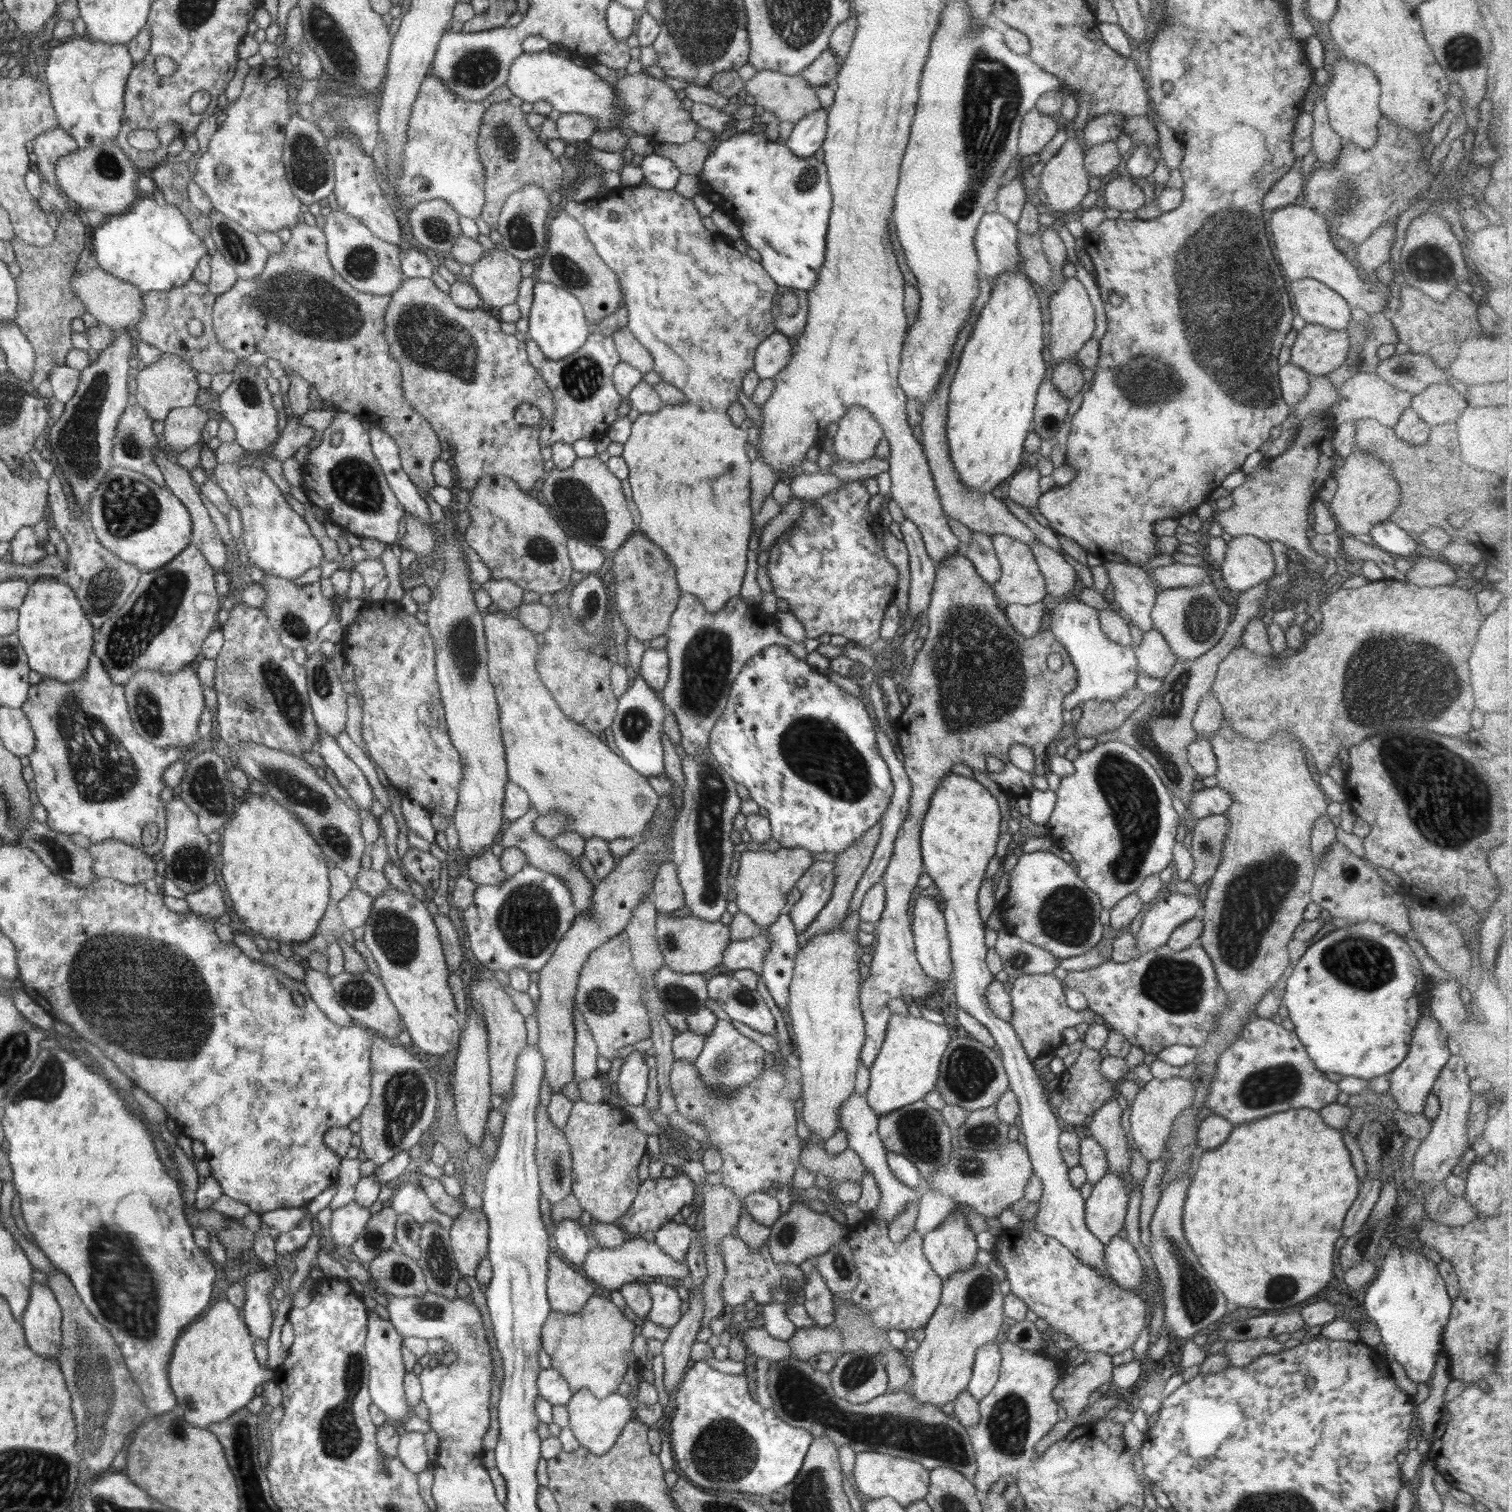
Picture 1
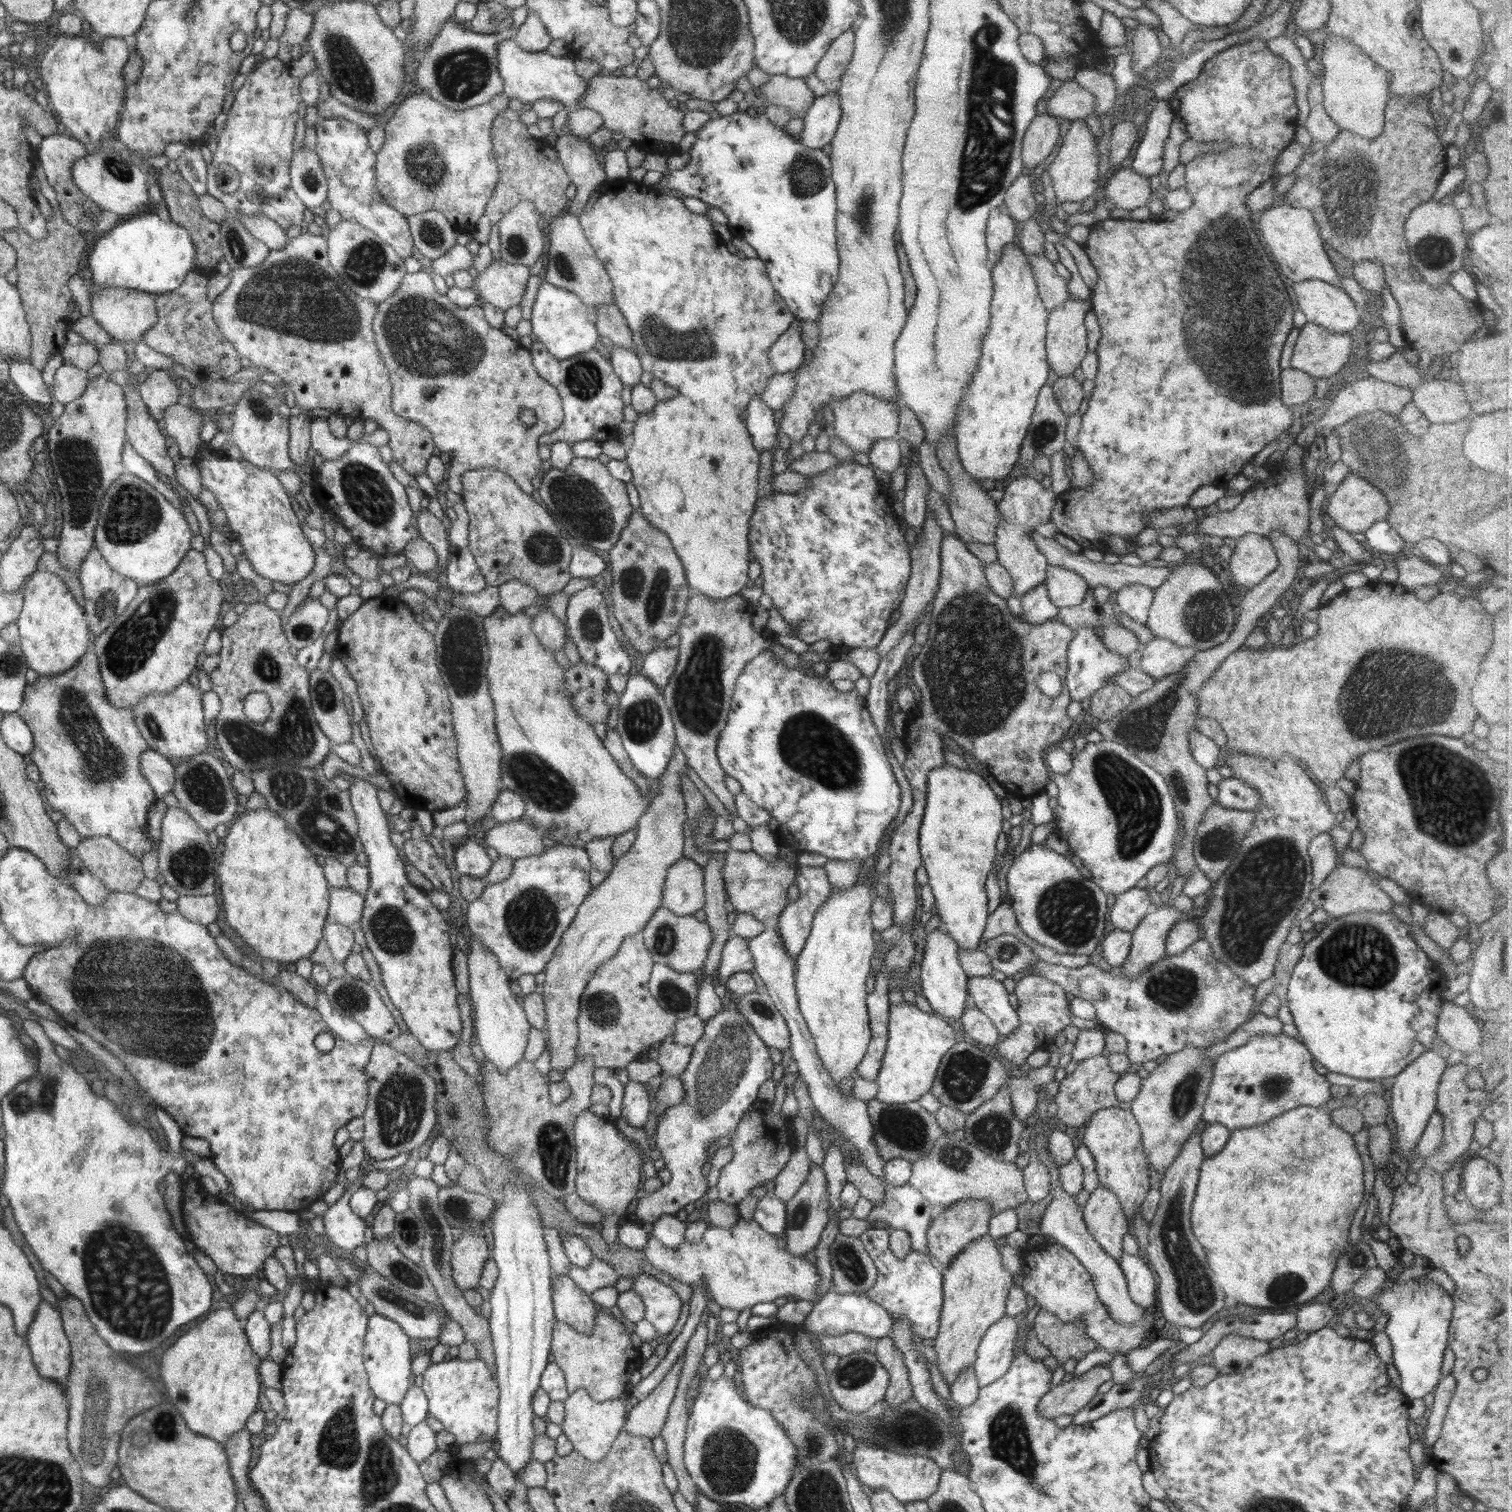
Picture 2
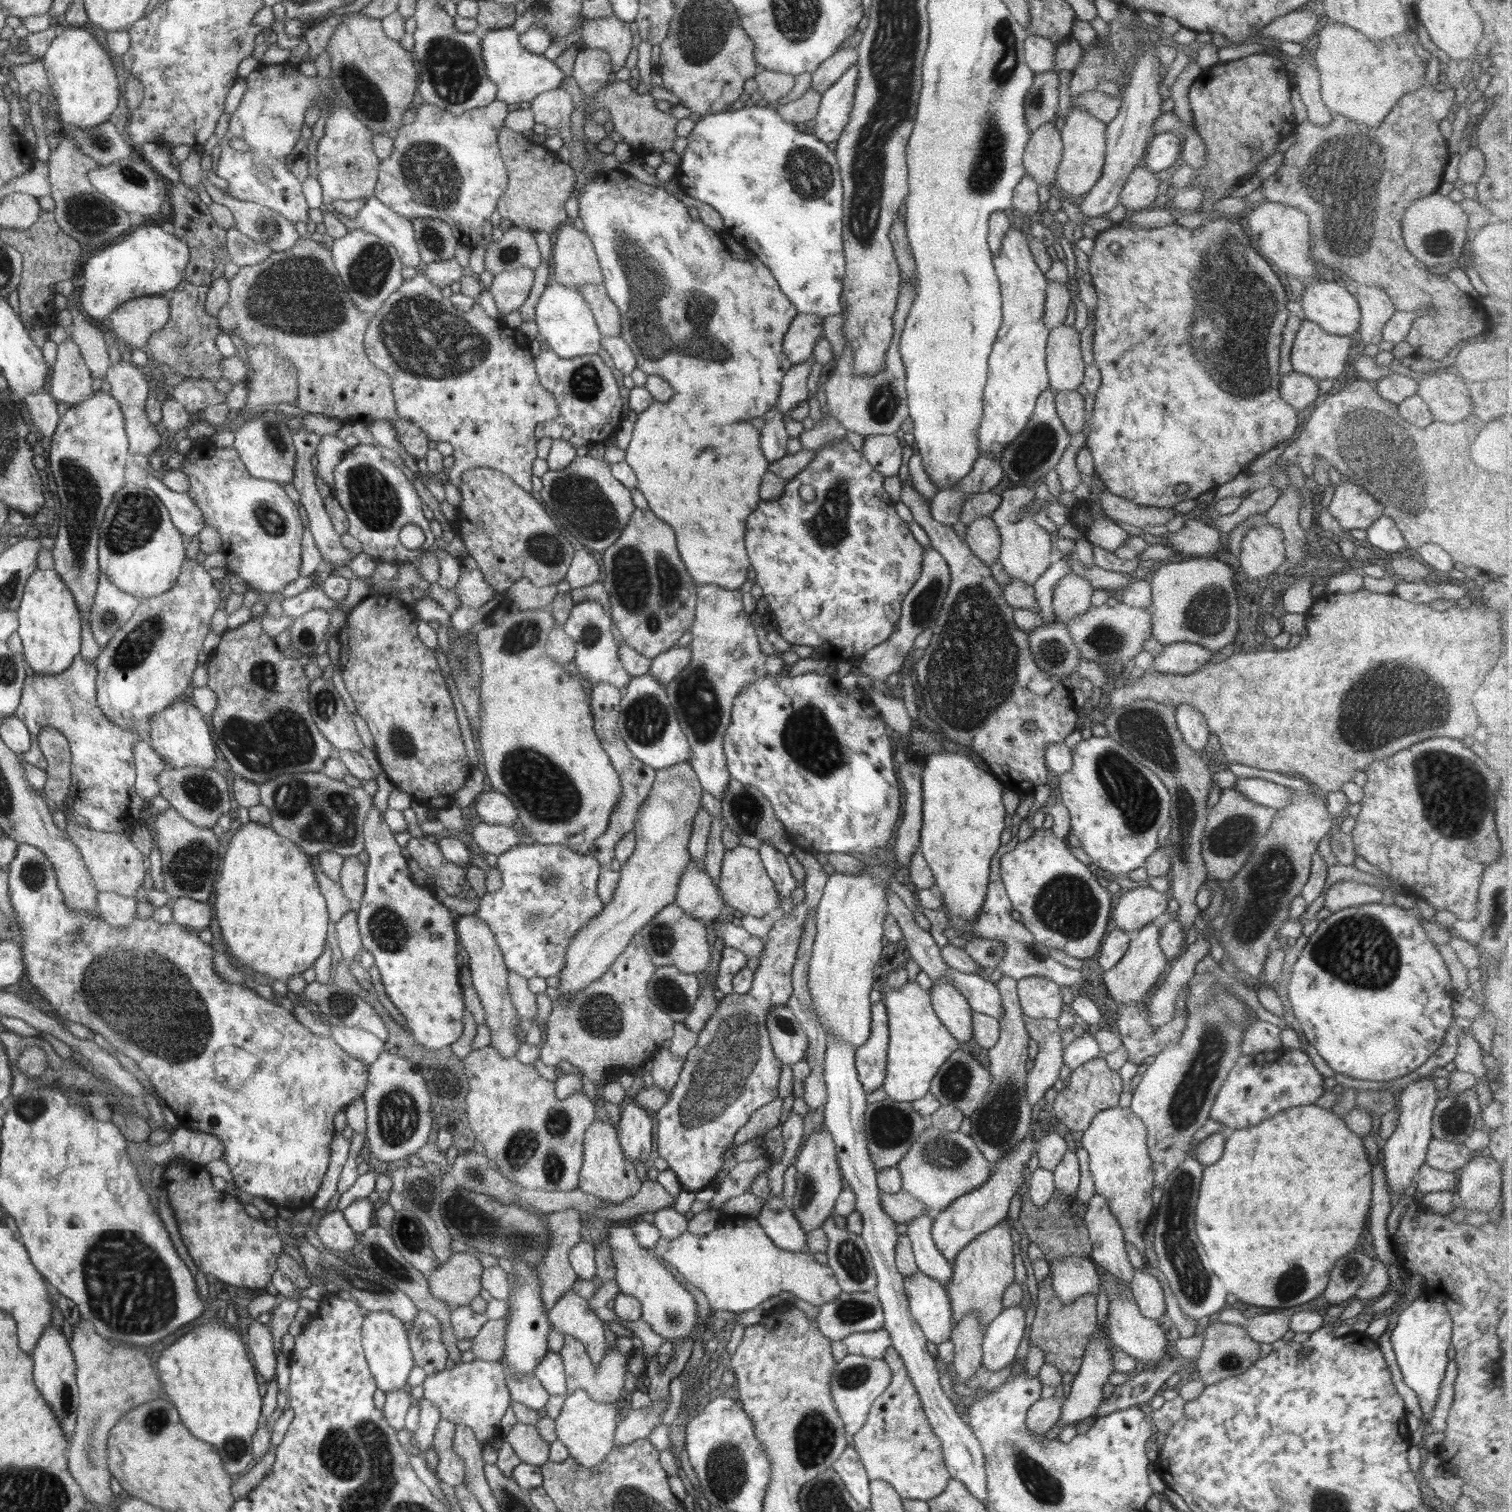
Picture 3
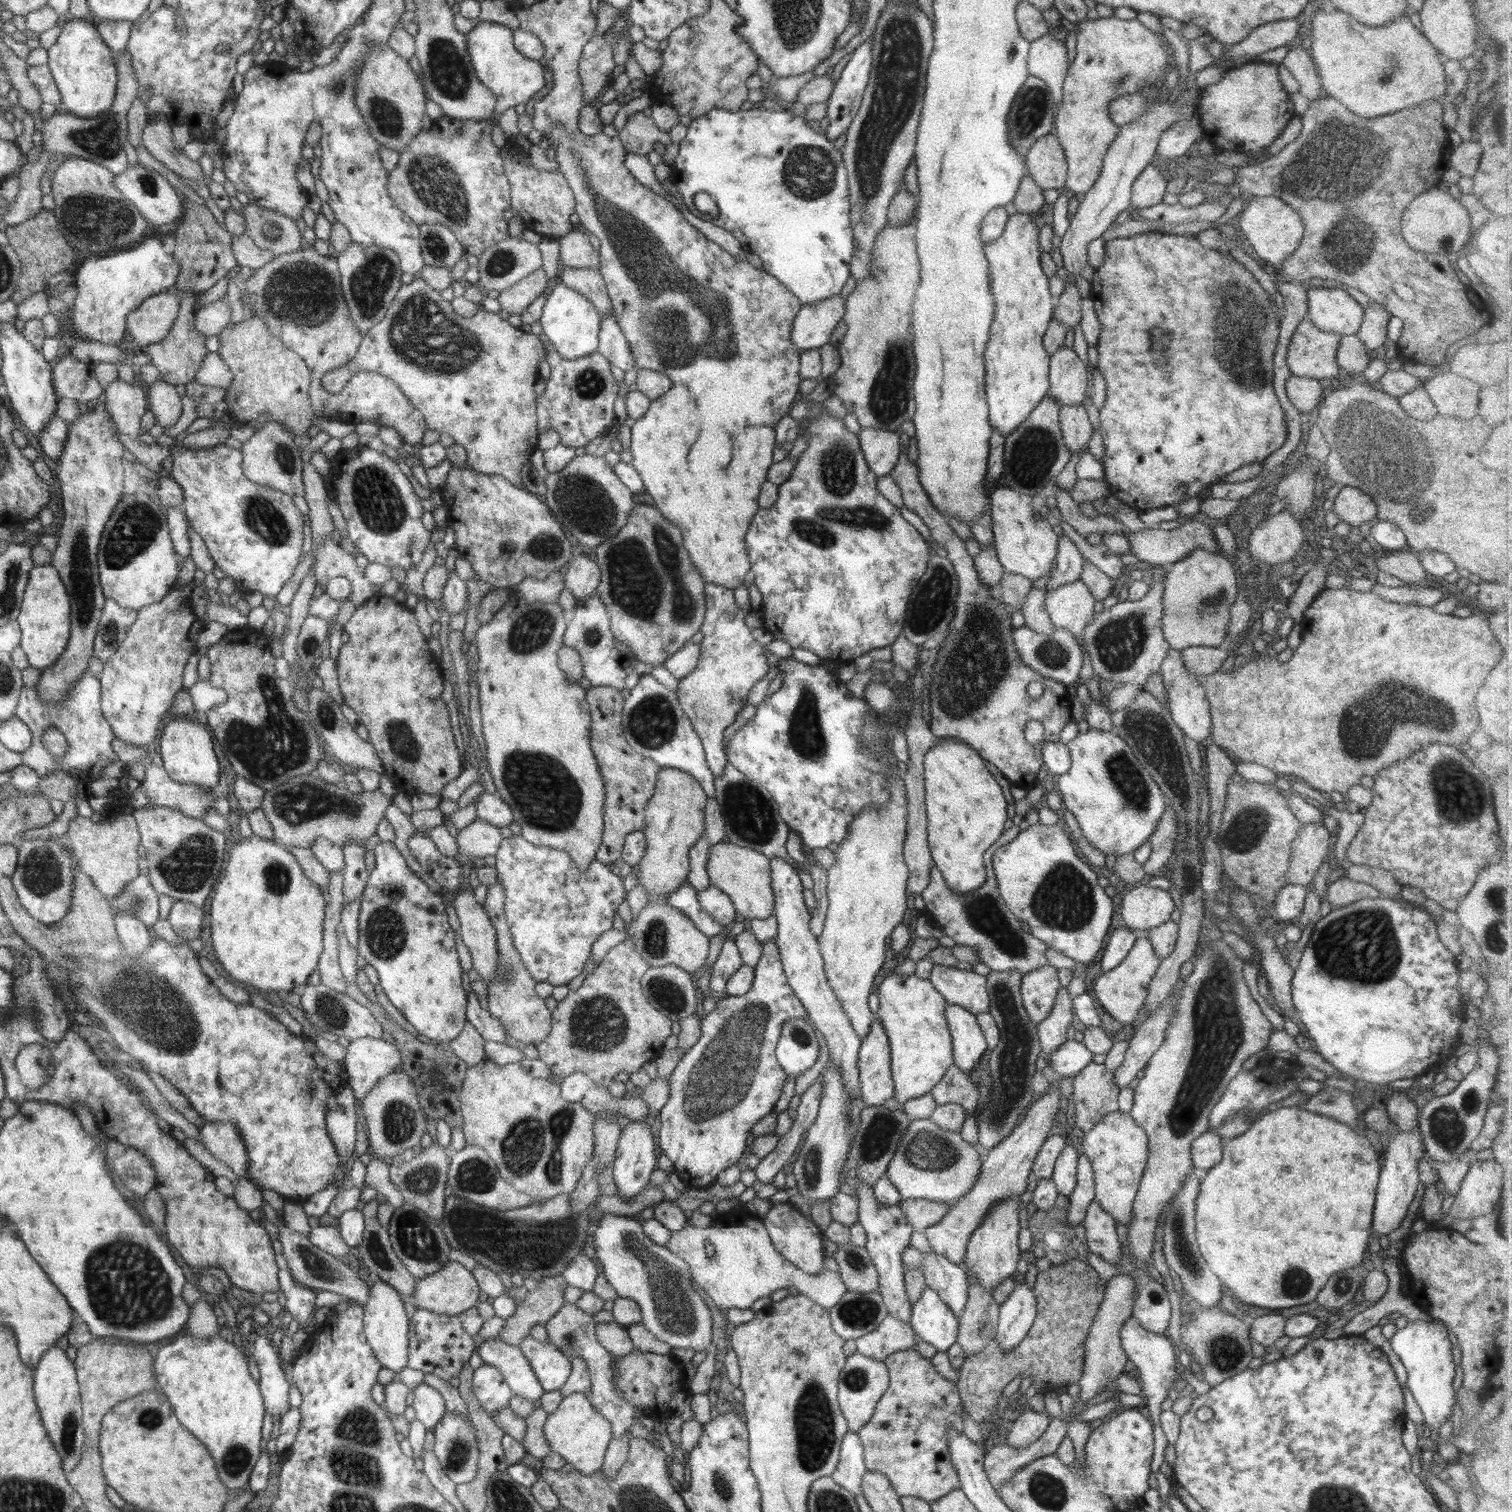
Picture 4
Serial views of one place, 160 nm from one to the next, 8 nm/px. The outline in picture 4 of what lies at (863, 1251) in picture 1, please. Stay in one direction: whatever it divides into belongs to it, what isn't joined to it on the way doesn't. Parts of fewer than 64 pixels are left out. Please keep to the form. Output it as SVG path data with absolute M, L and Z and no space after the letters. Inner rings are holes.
M928 1286L912 1304L910 1325L920 1341L929 1342L937 1352L946 1352L957 1342L959 1320L951 1308Z

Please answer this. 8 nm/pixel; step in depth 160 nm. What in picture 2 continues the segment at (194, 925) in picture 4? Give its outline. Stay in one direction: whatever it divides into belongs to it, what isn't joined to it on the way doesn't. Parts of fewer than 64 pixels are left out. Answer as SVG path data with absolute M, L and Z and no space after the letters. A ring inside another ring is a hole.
M214 894L207 896L180 895L176 901L177 911L190 922L208 926L218 918L218 902Z

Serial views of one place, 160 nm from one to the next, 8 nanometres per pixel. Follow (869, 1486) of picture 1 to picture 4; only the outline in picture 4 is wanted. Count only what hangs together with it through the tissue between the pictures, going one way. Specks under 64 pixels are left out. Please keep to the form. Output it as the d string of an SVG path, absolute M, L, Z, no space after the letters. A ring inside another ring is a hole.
M914 1349L900 1350L894 1352L890 1356L887 1356L884 1360L885 1365L888 1368L889 1373L889 1387L886 1392L882 1395L882 1398L878 1401L875 1411L873 1412L872 1418L857 1432L860 1440L863 1444L863 1457L865 1460L865 1465L868 1471L878 1471L883 1475L886 1475L891 1482L892 1488L901 1496L915 1496L916 1498L925 1500L926 1502L933 1503L935 1500L946 1496L949 1492L960 1488L960 1481L954 1468L954 1463L951 1459L950 1449L949 1449L949 1438L947 1435L947 1430L949 1426L953 1426L954 1430L958 1432L963 1432L964 1422L963 1422L963 1408L961 1407L961 1398L959 1395L958 1387L952 1381L943 1378L934 1368L934 1365L929 1359L922 1357L920 1353L916 1352Z

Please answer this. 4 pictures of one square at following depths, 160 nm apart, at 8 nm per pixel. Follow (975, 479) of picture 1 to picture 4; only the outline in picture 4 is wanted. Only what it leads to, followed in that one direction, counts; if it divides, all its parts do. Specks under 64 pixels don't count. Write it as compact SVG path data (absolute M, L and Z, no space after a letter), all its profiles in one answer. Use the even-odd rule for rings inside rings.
M1017 213L1014 216L1009 216L1006 221L1006 226L1002 231L1002 234L992 242L987 242L983 244L986 260L988 265L990 265L990 285L991 293L994 297L995 302L995 311L994 311L994 320L990 327L989 339L985 346L984 351L984 364L985 364L985 393L987 398L987 403L989 406L989 421L991 427L994 431L998 431L1002 436L1008 436L1011 432L1014 432L1015 428L1018 428L1026 418L1036 409L1036 405L1047 395L1049 395L1049 381L1048 381L1048 372L1049 372L1049 358L1048 353L1043 343L1043 336L1050 324L1050 321L1053 319L1053 309L1055 308L1055 298L1050 295L1049 291L1049 279L1046 277L1046 274L1041 268L1040 253L1041 248L1038 243L1038 233L1039 228L1036 223L1034 223L1033 218L1029 214Z

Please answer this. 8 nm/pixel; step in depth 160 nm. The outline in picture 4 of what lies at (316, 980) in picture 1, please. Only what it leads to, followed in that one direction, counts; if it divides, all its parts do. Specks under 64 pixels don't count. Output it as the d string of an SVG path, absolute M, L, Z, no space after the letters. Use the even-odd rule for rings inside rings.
M370 1036L345 1041L347 1053L345 1074L356 1100L361 1100L374 1089L383 1076L401 1068L401 1054L396 1047L381 1038Z

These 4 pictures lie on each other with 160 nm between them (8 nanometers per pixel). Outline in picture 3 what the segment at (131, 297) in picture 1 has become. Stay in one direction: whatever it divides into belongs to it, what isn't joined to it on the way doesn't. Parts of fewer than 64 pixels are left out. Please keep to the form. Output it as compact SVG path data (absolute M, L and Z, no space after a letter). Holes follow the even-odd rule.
M168 295L140 296L114 308L107 328L113 328L130 347L141 348L168 322L169 316Z

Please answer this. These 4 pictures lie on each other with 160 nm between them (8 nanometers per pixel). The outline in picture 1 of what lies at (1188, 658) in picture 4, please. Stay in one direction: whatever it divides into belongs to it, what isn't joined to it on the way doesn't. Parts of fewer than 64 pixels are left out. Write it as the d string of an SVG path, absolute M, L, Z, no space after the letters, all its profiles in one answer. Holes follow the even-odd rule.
M1155 629L1146 631L1142 643L1133 649L1139 670L1152 678L1163 680L1178 661L1162 634Z

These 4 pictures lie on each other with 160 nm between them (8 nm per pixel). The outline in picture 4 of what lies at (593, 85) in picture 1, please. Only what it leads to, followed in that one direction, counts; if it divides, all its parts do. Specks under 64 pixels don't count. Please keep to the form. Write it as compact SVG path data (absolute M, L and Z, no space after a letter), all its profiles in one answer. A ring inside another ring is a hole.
M480 21L465 34L467 49L478 80L487 86L496 97L494 112L488 118L490 125L498 124L508 108L524 106L536 92L548 85L549 73L538 60L522 56L514 46L513 30L501 24Z

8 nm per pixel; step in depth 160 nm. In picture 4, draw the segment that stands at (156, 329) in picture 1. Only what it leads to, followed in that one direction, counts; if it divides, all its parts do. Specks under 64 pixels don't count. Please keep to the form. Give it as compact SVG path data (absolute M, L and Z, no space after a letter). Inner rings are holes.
M189 290L186 294L179 295L178 316L170 332L160 342L150 344L142 349L150 355L152 364L163 374L161 379L171 385L188 384L188 382L194 381L203 358L209 353L204 345L207 336L195 329L197 310L202 308L196 301L200 297L199 293Z

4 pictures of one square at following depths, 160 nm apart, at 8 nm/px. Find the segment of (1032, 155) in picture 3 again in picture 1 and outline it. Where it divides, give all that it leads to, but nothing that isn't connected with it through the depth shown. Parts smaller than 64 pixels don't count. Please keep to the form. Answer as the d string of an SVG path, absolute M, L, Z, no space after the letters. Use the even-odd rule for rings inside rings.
M1035 108L1024 115L1018 136L1020 157L1041 153L1059 132L1056 121L1050 115L1042 114Z

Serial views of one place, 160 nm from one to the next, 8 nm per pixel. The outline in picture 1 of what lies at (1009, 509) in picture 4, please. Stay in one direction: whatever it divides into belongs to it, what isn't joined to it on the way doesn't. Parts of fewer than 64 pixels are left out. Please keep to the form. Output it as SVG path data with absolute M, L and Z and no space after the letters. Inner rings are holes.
M1025 463L1024 469L1010 477L1007 496L1016 504L1036 513L1039 498L1043 493L1039 487L1040 477L1037 467L1030 467ZM1007 534L991 535L995 555L1001 564L1001 575L998 582L992 585L998 602L1008 604L1034 604L1043 600L1046 596L1045 578L1040 572L1037 561L1031 548L1022 541L1012 538Z

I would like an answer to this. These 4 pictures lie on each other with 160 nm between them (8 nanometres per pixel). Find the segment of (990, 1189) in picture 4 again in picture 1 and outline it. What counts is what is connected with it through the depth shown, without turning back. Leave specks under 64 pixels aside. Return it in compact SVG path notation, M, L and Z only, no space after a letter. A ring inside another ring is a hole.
M960 1210L952 1211L938 1227L923 1237L923 1249L932 1270L943 1280L956 1271L970 1270L976 1264L978 1244L968 1228L966 1216Z

